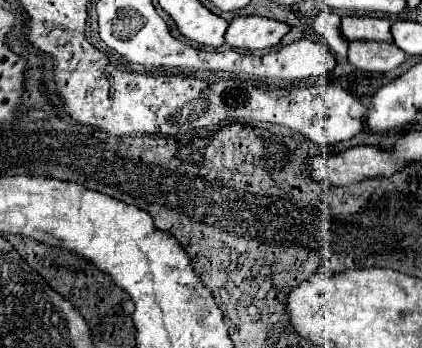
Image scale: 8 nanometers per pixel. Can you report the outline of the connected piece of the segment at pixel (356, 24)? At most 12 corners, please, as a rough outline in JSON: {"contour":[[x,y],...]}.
{"contour":[[343,16],[349,42],[393,42],[387,16]]}

